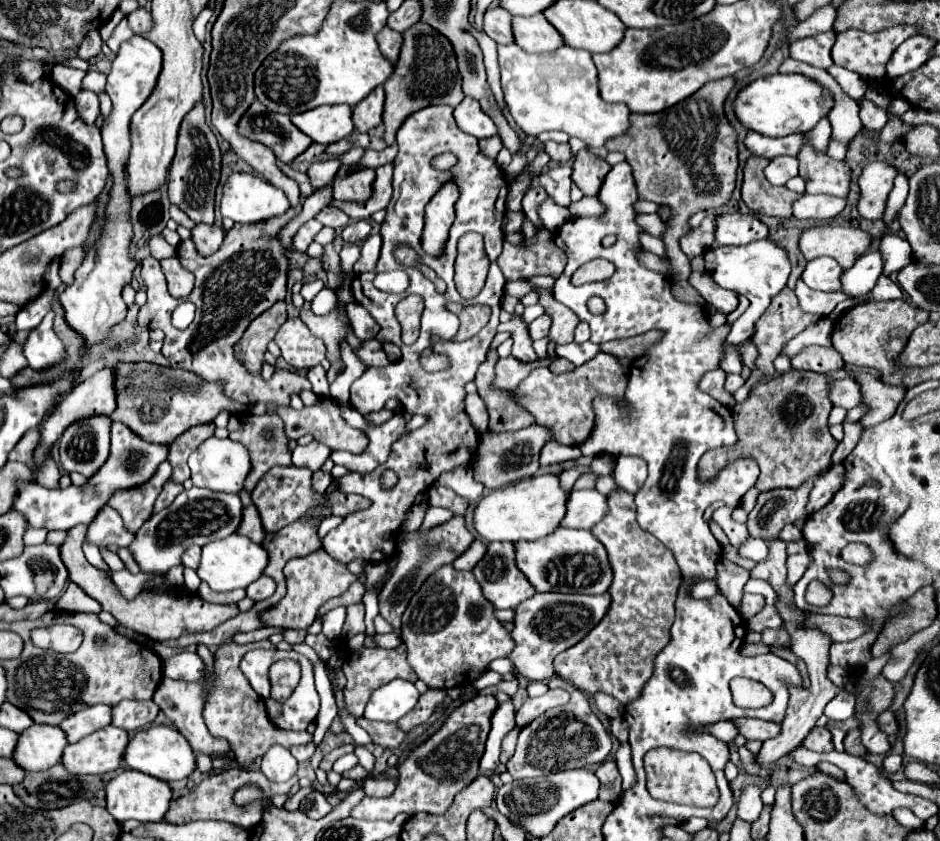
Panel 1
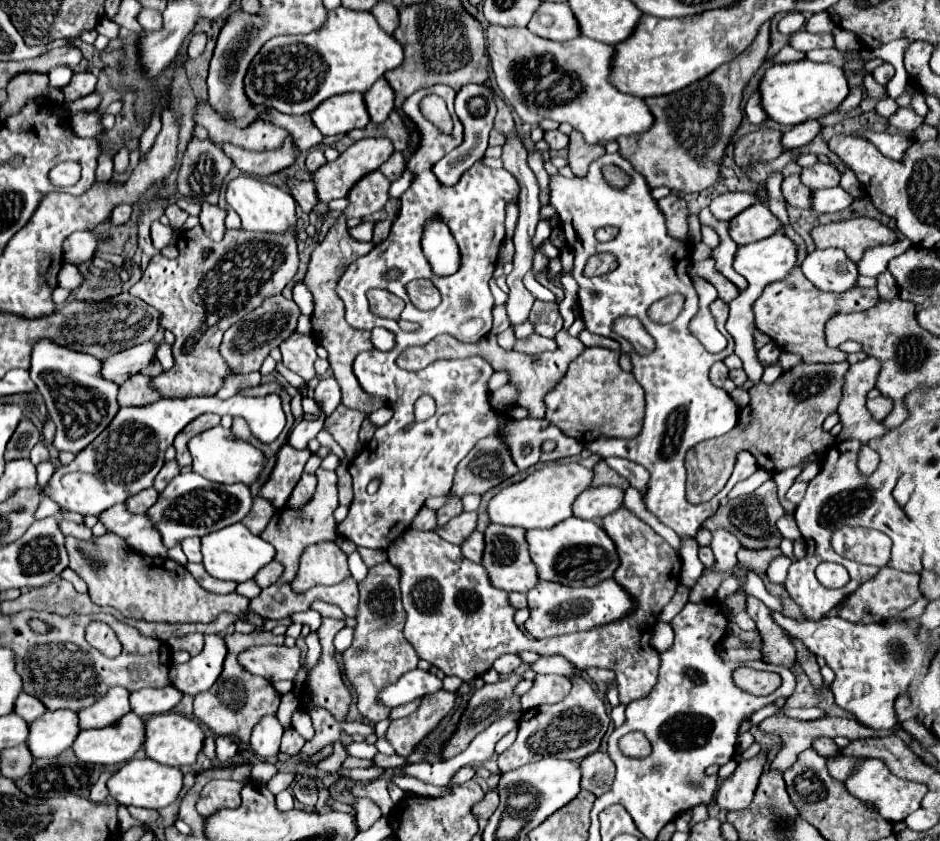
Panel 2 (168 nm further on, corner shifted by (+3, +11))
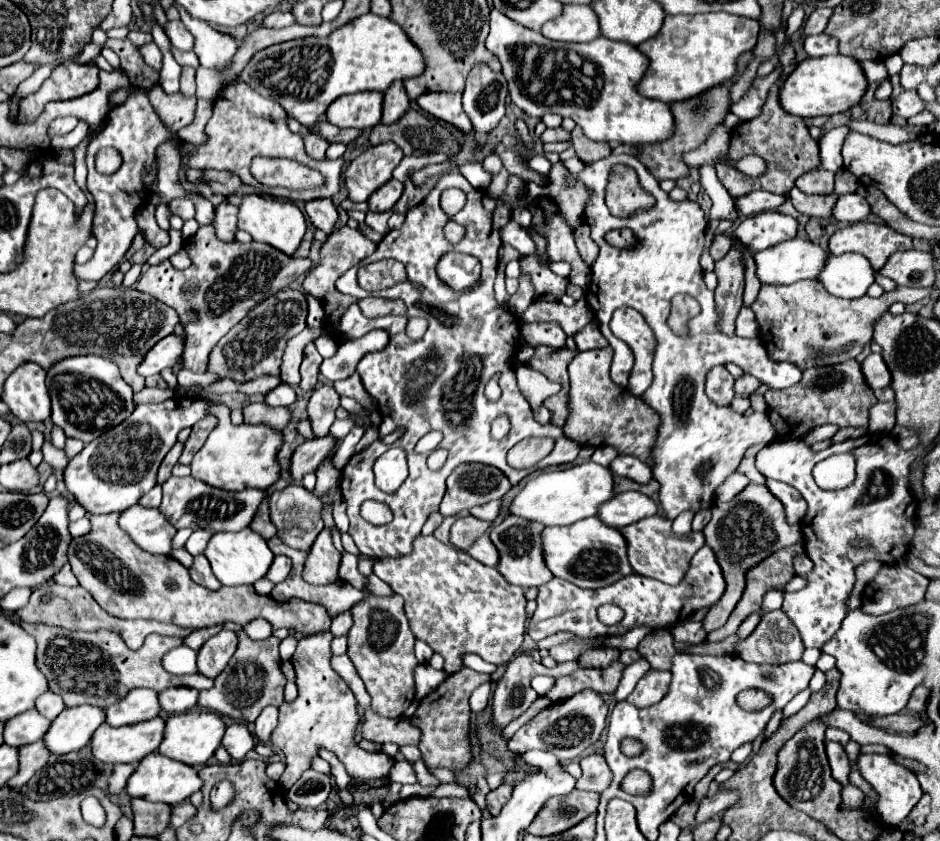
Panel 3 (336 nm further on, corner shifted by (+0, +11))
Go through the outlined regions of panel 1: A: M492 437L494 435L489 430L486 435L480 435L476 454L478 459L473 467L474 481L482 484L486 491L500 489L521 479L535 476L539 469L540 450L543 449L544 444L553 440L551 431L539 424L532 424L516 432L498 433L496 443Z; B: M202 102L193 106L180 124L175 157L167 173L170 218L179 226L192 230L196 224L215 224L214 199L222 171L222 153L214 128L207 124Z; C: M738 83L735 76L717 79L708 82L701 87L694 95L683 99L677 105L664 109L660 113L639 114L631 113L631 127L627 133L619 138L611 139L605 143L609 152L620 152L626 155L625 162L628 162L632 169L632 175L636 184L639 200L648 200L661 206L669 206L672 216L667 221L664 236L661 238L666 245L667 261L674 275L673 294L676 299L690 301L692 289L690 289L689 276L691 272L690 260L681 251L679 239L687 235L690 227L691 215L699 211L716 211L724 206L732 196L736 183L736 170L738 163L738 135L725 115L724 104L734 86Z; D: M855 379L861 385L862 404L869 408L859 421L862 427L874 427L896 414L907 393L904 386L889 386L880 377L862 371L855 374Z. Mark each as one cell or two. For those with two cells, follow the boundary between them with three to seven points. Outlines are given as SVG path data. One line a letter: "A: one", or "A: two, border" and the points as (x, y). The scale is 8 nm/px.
A: one
B: two, border (171, 204), (177, 205), (196, 223)
C: one
D: one

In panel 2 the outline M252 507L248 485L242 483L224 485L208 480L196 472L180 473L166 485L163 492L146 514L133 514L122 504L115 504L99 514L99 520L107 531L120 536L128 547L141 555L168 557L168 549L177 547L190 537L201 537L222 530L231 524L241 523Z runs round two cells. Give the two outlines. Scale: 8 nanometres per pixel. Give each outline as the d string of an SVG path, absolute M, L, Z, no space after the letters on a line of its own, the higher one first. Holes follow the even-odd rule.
M191 471L174 476L163 492L159 493L155 504L147 510L146 515L148 515L149 521L157 530L158 535L161 536L165 549L170 549L180 545L185 538L199 537L201 539L211 532L222 530L231 524L241 523L245 515L248 515L251 507L252 496L248 485L242 483L224 485Z
M122 503L101 512L99 520L107 531L125 540L135 553L151 557L168 557L168 549L163 546L162 538L150 523L148 515L128 512Z

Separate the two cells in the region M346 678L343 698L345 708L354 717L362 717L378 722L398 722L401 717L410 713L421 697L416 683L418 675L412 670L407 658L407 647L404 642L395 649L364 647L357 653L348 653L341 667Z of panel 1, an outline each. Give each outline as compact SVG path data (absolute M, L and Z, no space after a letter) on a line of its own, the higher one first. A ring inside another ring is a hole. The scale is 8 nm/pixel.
M404 642L395 649L383 649L379 646L374 648L364 647L357 653L348 653L341 670L346 678L346 685L344 685L343 690L345 708L349 710L351 715L357 718L365 714L366 704L368 704L371 694L378 687L384 686L384 684L396 678L405 679L413 684L419 681L418 675L416 675L410 663L408 663L407 647Z
M396 678L378 687L365 707L364 718L378 722L398 722L410 713L421 697L416 684Z

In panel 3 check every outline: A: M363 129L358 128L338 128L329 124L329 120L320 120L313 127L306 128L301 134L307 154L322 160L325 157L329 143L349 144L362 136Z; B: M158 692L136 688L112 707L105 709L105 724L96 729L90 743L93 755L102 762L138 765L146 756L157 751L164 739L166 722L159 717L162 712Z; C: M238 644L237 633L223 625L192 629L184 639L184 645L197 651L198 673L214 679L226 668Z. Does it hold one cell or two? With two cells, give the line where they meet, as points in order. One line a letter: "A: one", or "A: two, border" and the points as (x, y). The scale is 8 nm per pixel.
A: two, border (307, 128), (315, 128), (329, 142)
B: two, border (158, 717), (155, 716), (126, 725), (114, 726), (105, 723)
C: two, border (223, 628), (212, 635), (197, 651)

